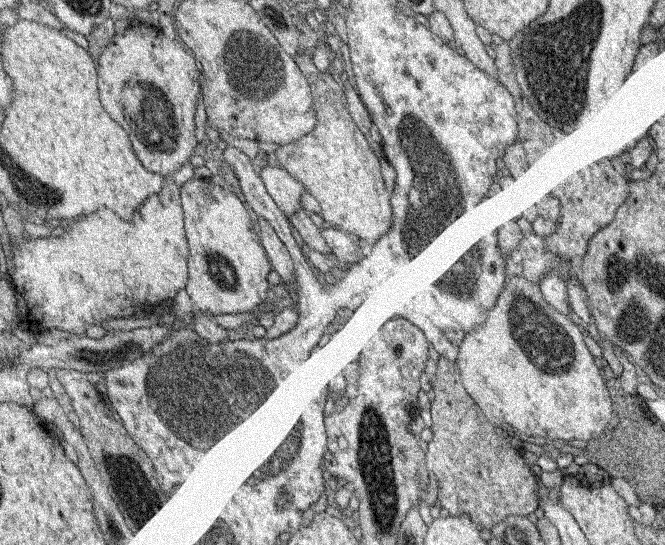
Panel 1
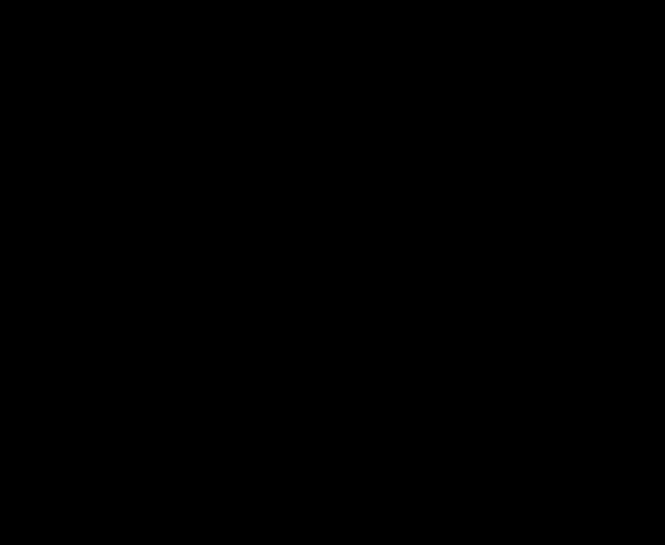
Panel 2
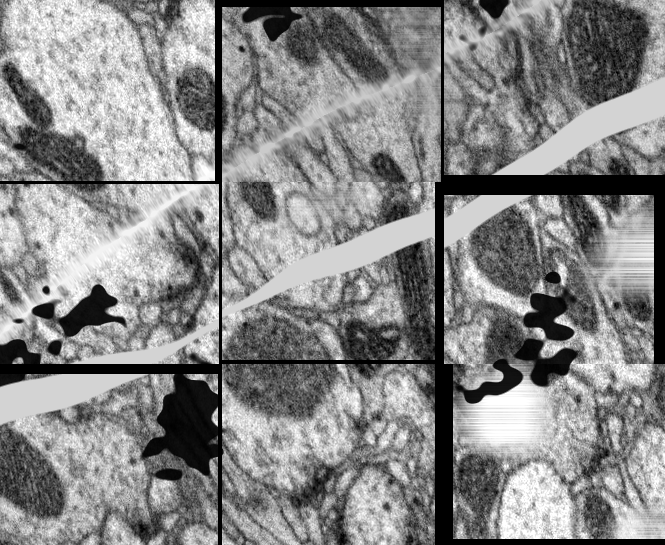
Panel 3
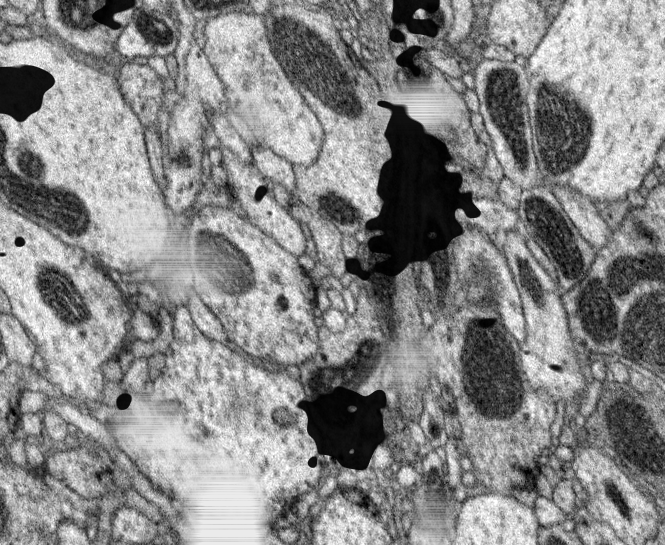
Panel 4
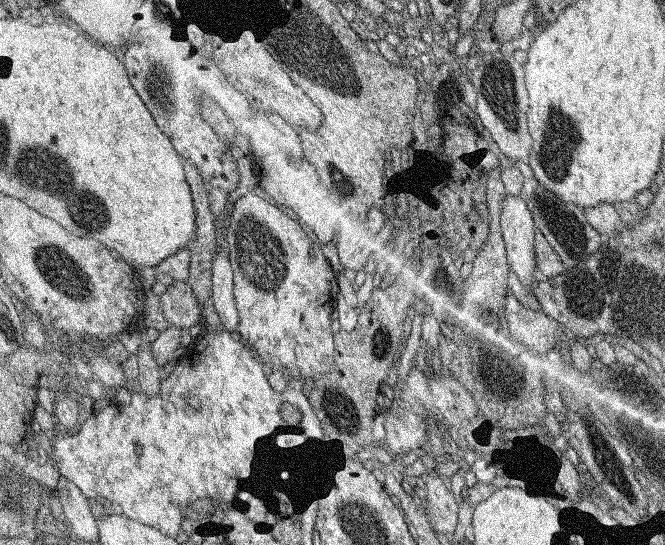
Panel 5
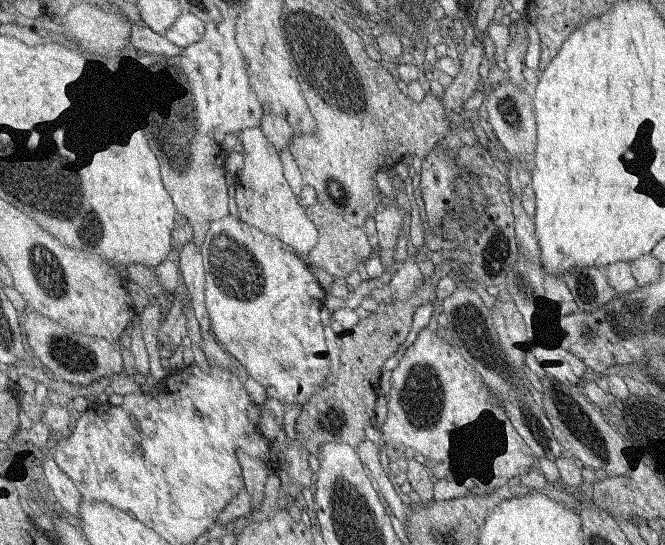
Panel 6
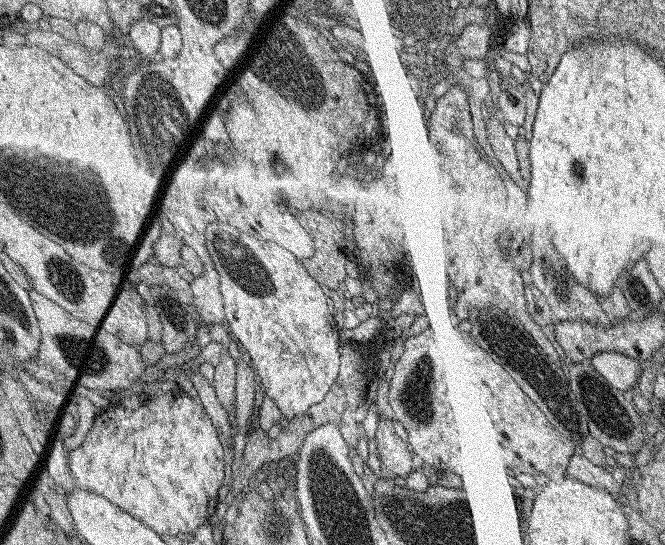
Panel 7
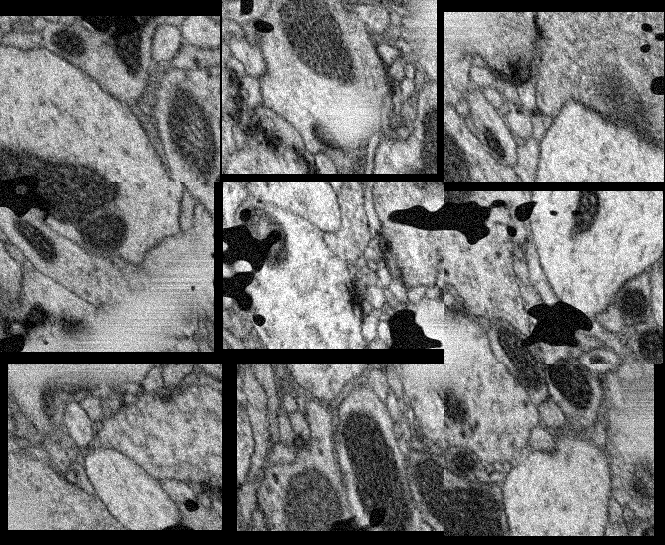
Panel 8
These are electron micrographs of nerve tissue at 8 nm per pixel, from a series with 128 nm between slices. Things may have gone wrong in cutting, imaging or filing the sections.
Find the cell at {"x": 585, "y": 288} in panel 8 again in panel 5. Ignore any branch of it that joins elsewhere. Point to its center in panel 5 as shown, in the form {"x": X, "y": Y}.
{"x": 599, "y": 84}

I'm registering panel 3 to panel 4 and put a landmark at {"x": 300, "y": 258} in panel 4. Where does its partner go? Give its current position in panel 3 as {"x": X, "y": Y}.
{"x": 334, "y": 198}

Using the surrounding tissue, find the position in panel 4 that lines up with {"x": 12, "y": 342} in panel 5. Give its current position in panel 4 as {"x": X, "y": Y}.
{"x": 2, "y": 362}

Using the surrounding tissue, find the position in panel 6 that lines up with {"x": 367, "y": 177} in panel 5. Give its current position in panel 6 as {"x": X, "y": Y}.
{"x": 367, "y": 196}

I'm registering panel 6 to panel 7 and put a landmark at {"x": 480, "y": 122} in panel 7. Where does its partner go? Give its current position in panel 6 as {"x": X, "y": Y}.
{"x": 481, "y": 137}

